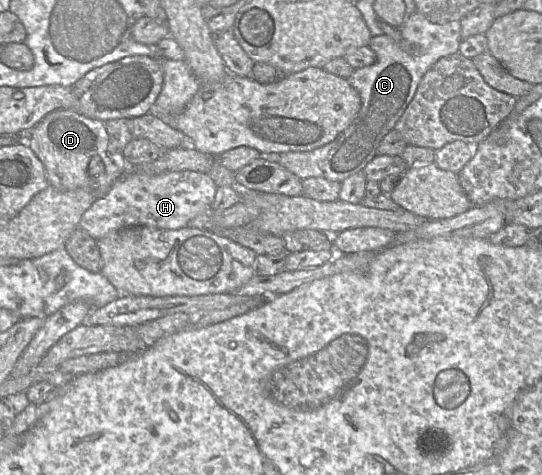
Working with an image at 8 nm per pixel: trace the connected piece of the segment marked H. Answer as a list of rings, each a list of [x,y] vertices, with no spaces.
[[[184,170],[148,175],[129,171],[117,179],[107,193],[84,212],[79,226],[95,240],[132,226],[165,230],[185,228],[193,218],[211,209],[216,189],[216,184],[207,173]]]

